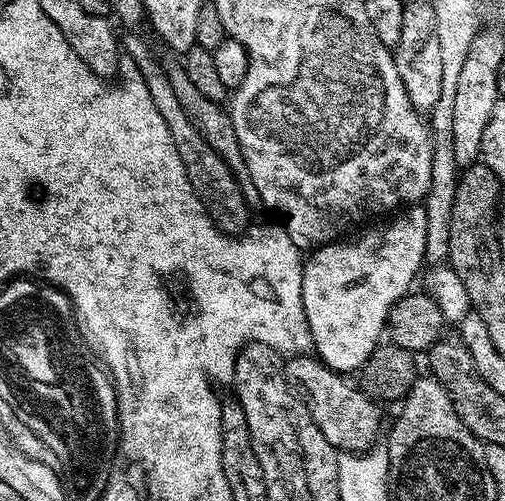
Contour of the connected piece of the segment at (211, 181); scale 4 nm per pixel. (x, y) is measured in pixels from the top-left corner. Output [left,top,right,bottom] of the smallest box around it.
[124,33,251,236]

